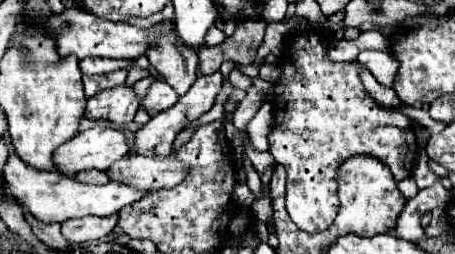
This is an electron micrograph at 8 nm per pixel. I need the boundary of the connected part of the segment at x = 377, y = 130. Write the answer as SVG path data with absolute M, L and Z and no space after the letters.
M303 31L289 41L289 49L281 65L281 77L273 87L275 125L269 133L269 153L287 169L287 213L291 221L307 233L325 231L337 215L339 199L335 171L341 161L361 153L373 155L391 169L397 181L409 177L413 171L417 137L411 119L397 109L377 105L377 101L365 91L359 71L361 65L357 61L337 63L329 59L329 39L325 35L317 31Z

